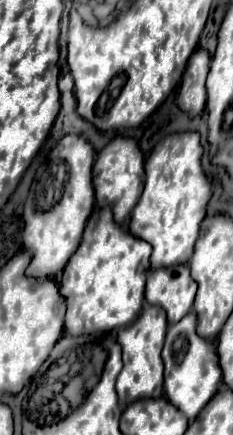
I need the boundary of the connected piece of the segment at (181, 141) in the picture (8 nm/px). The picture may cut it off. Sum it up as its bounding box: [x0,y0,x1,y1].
[130,132,212,270]

